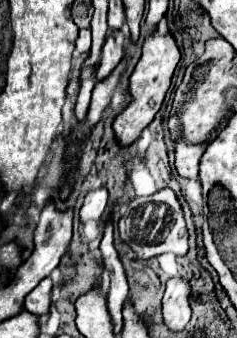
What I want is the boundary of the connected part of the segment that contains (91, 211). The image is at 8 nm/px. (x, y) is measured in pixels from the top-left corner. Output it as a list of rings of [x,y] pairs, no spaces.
[[[100,186],[100,188],[94,188],[86,194],[84,198],[84,204],[80,208],[80,220],[82,222],[88,222],[88,220],[98,220],[104,210],[108,206],[108,188]]]

